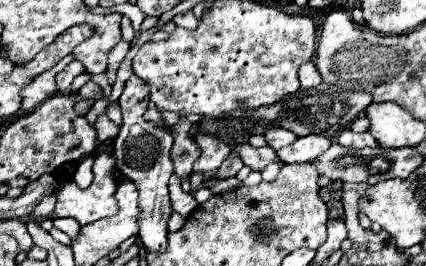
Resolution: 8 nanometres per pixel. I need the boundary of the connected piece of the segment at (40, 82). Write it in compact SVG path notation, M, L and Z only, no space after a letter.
M73 56L63 58L57 66L53 66L47 72L41 72L39 76L35 76L35 80L31 80L25 88L23 88L23 112L31 112L33 108L37 108L39 104L43 104L47 98L51 98L57 92L55 86L55 74L61 72L69 62L73 60Z

